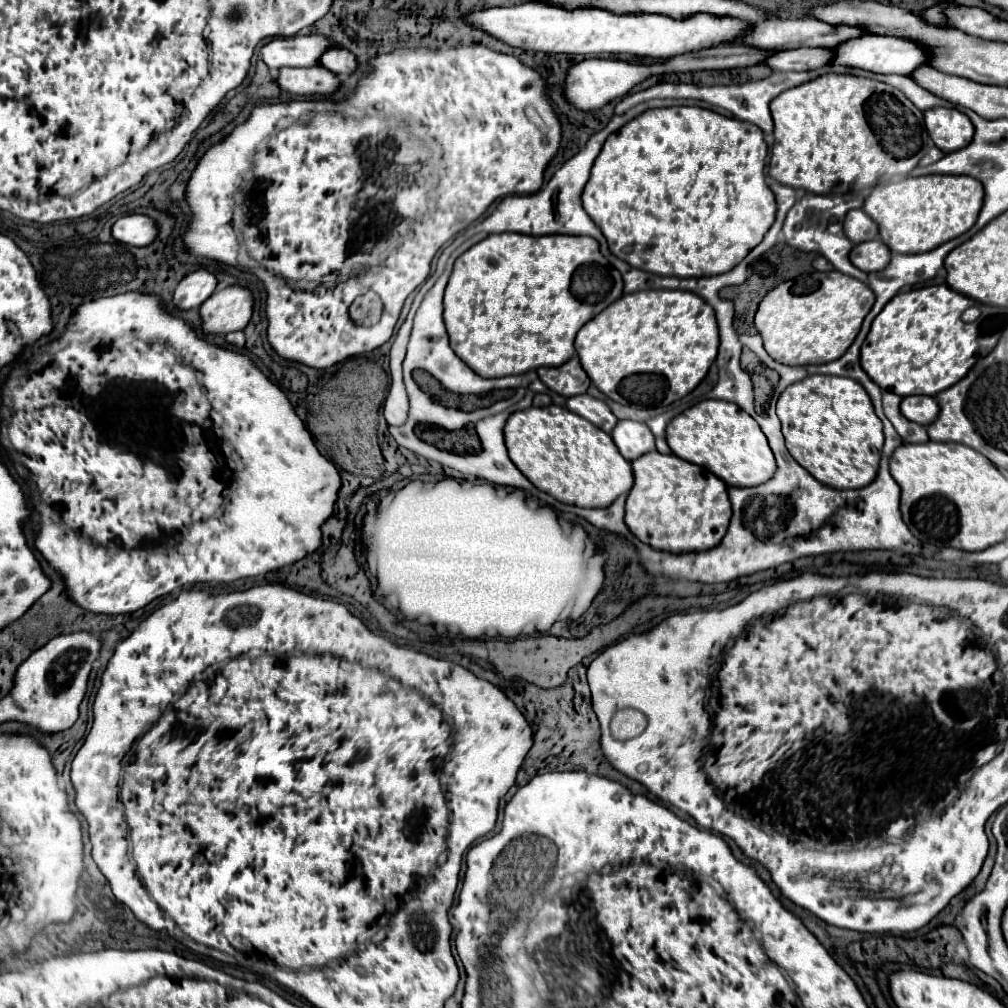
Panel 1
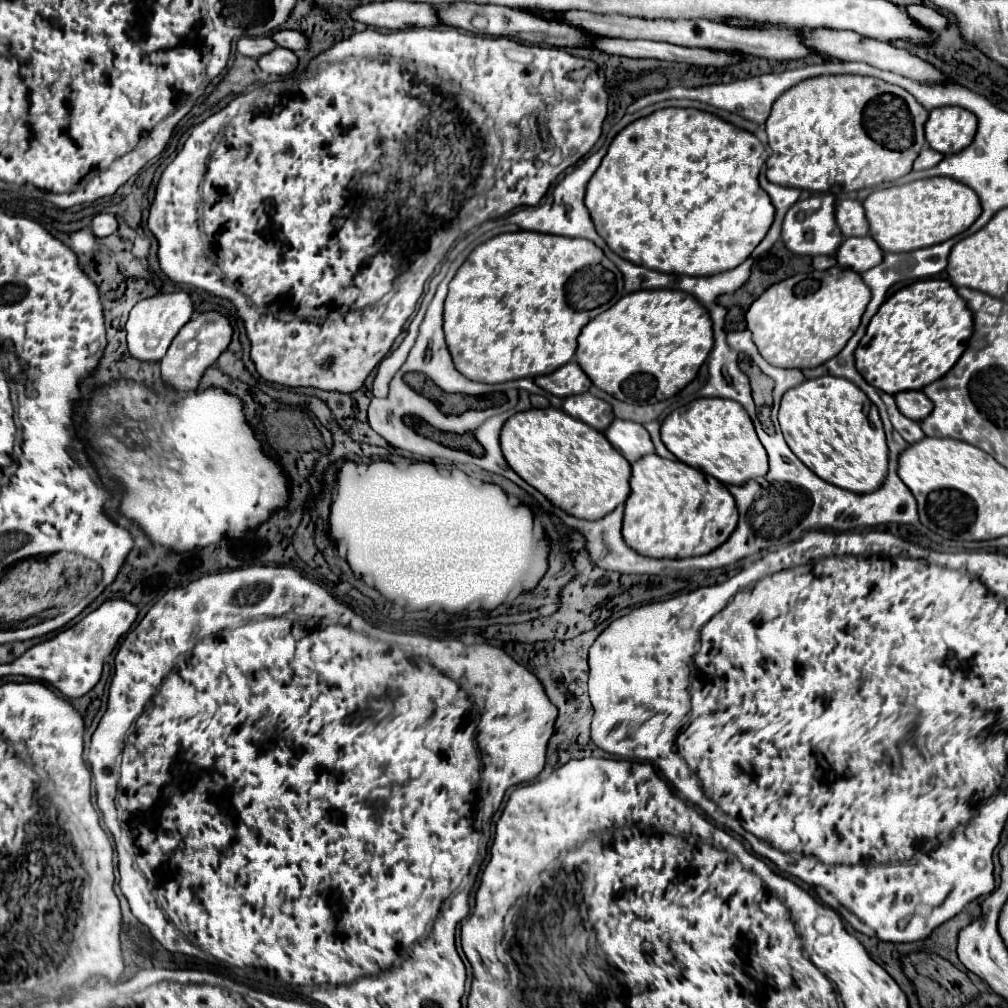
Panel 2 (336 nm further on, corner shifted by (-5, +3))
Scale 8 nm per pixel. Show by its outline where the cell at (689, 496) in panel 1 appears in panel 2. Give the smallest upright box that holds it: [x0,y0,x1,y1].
[622,454,738,558]

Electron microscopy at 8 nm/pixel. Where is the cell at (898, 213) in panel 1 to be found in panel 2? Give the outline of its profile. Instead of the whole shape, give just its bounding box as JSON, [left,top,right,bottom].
[864,178,982,252]

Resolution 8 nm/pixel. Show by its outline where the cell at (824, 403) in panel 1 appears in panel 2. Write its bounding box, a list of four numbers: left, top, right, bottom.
[778,376,888,494]

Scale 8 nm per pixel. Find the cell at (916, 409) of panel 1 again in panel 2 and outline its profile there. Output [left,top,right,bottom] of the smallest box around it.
[894,390,932,422]

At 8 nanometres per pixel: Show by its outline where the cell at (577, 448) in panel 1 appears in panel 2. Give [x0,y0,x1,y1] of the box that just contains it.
[500,408,630,520]

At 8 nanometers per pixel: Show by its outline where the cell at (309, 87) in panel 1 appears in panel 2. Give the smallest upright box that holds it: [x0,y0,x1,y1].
[258,48,298,76]

